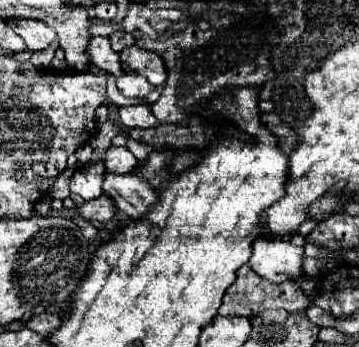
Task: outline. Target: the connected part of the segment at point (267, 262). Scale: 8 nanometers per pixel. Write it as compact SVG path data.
M255 240L253 244L253 256L249 260L249 266L265 280L269 282L285 282L285 280L293 280L303 276L303 246L293 246L289 240Z

